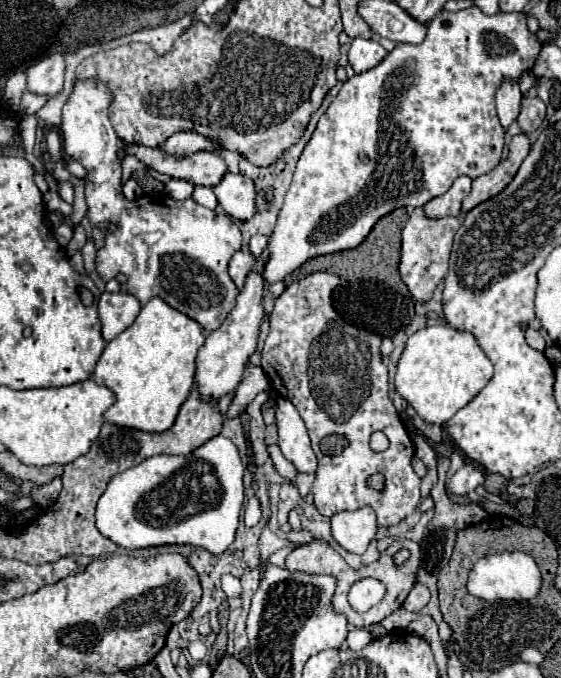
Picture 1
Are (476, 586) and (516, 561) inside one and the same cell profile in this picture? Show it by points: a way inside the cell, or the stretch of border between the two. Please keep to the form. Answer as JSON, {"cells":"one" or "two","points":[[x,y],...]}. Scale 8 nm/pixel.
{"cells":"one","points":[[495,571]]}

